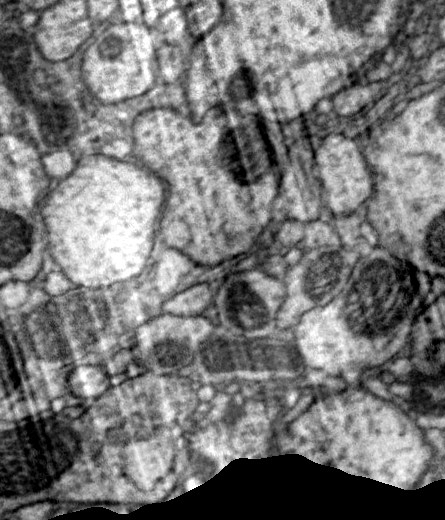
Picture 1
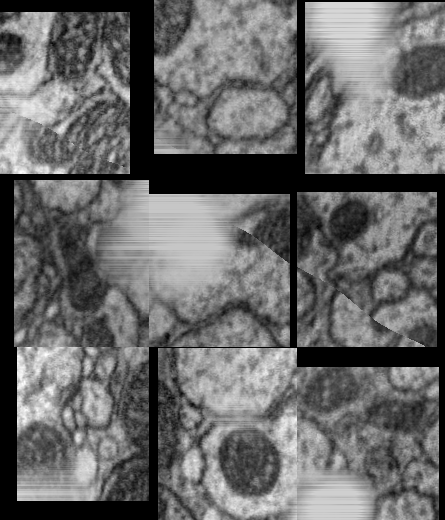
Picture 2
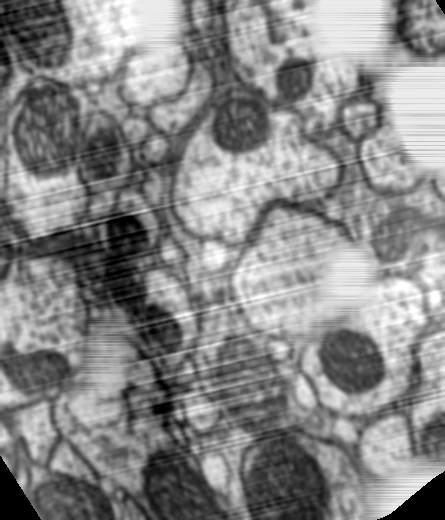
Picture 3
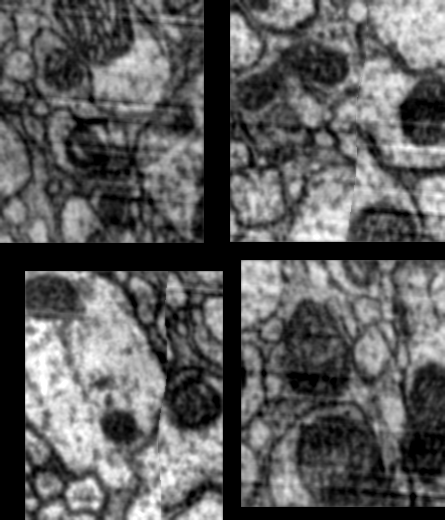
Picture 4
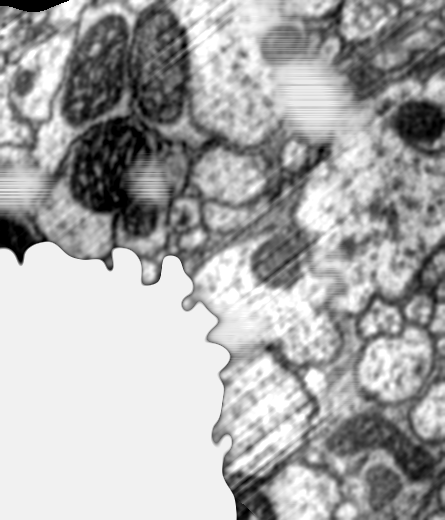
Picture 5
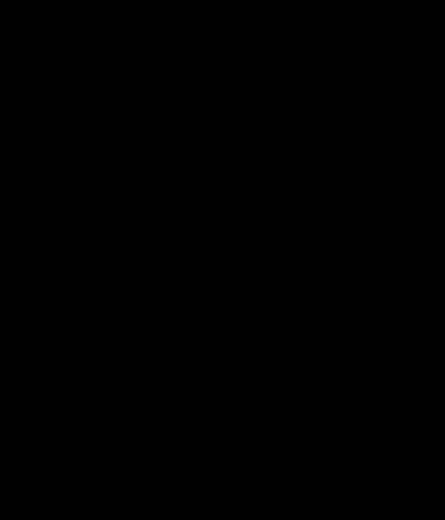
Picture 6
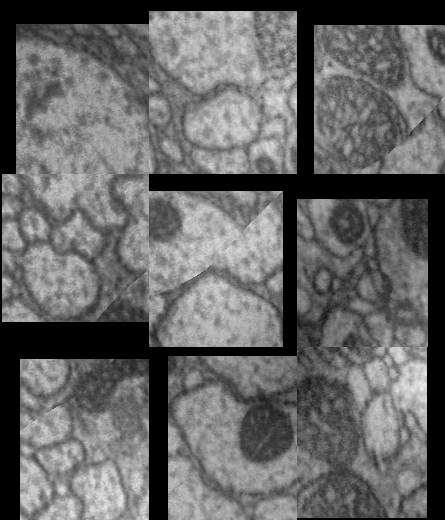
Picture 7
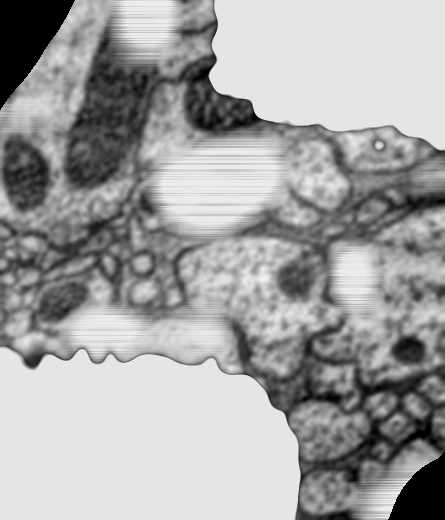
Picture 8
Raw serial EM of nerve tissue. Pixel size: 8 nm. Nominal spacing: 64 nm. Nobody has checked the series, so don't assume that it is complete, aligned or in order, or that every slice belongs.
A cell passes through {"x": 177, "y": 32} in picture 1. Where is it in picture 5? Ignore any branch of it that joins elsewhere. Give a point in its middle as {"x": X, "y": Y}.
{"x": 418, "y": 309}

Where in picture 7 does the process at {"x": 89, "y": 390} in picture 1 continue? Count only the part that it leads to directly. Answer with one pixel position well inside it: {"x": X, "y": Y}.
{"x": 381, "y": 423}

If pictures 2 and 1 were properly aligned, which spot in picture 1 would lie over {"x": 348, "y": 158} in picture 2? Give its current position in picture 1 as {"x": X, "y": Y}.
{"x": 291, "y": 92}

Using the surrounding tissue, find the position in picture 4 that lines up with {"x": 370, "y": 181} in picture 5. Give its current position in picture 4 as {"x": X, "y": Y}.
{"x": 98, "y": 359}

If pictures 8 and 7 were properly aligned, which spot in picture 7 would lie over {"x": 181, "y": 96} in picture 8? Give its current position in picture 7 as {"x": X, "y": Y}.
{"x": 427, "y": 130}

